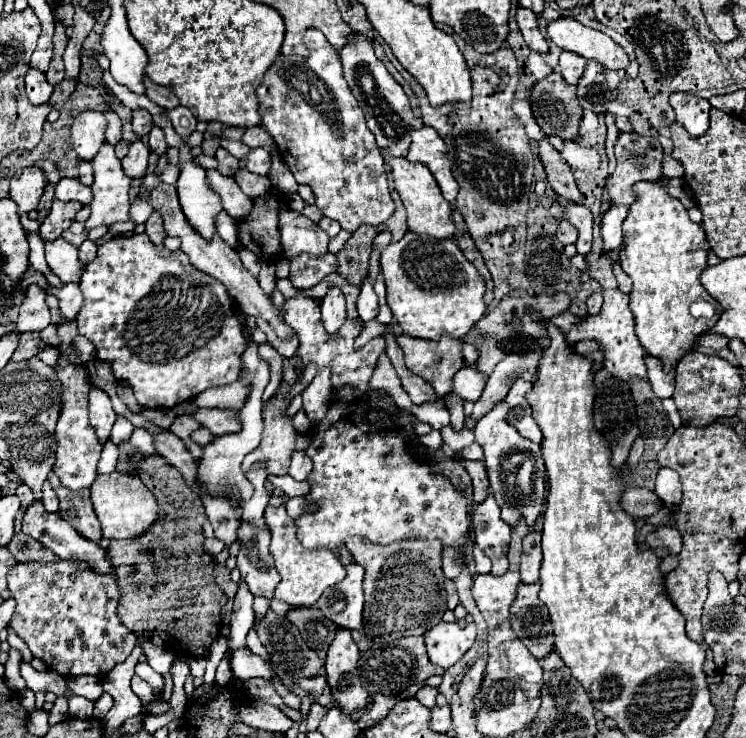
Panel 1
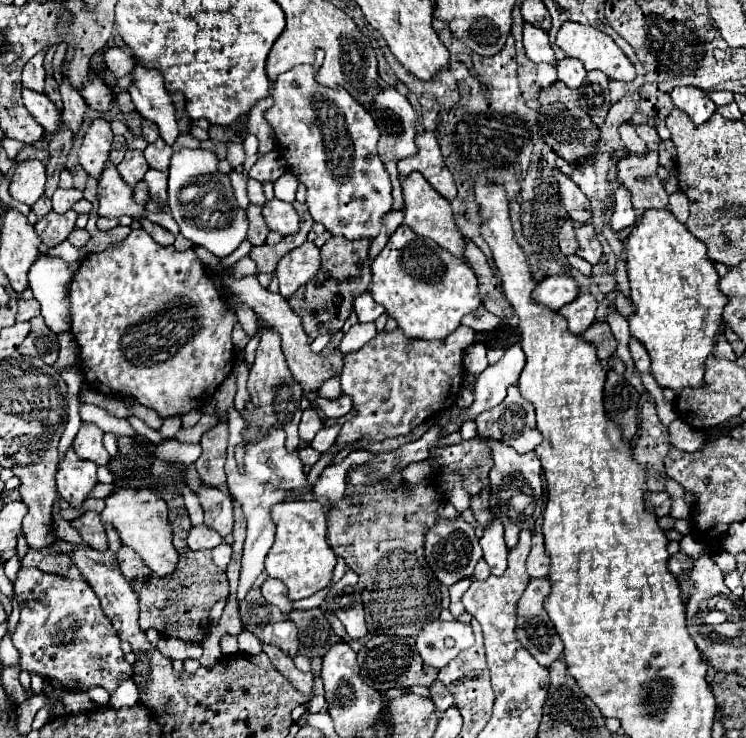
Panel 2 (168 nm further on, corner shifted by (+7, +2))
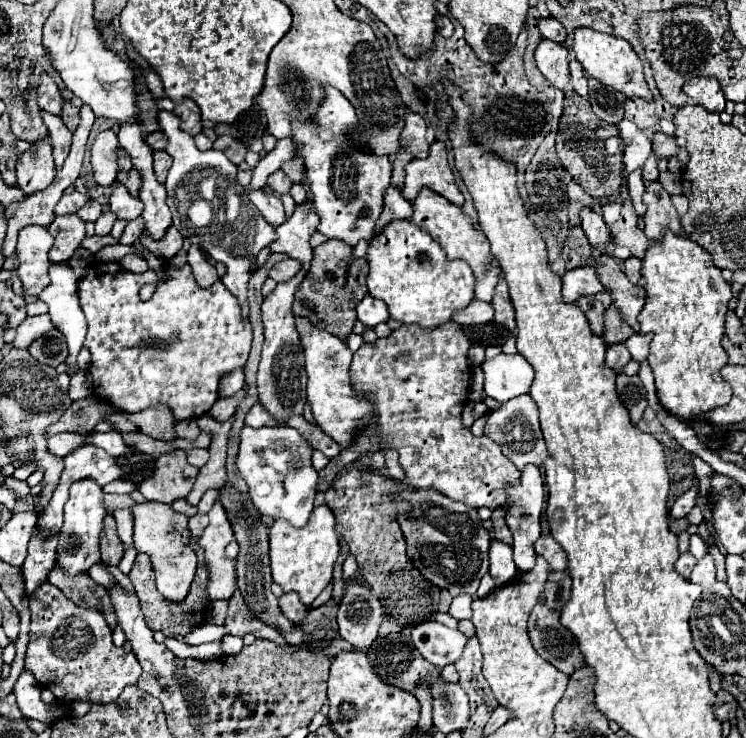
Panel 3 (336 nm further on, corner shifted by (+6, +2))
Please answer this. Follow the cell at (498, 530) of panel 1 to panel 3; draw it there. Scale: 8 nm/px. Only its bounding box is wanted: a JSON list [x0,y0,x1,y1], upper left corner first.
[490,539,518,587]

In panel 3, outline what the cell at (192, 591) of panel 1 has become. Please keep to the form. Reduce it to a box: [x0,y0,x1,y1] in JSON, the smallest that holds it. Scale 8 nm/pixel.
[130,553,210,637]

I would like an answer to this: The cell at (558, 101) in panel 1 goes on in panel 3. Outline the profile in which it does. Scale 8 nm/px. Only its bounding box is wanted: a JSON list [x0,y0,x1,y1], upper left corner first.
[556,93,624,201]

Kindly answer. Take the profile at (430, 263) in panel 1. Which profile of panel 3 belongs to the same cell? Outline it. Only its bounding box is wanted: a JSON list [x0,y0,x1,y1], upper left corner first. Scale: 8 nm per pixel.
[366,219,476,329]

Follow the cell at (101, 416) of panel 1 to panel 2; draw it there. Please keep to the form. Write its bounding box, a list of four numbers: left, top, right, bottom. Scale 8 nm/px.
[73,423,111,465]

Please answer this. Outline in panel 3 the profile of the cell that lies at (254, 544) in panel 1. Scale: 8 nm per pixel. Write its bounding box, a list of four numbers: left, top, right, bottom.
[278,591,306,625]

